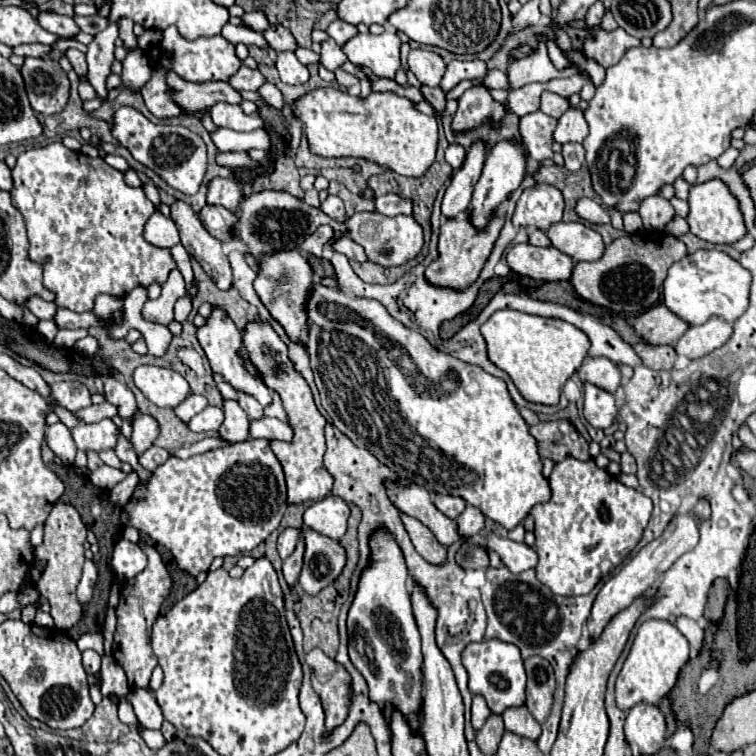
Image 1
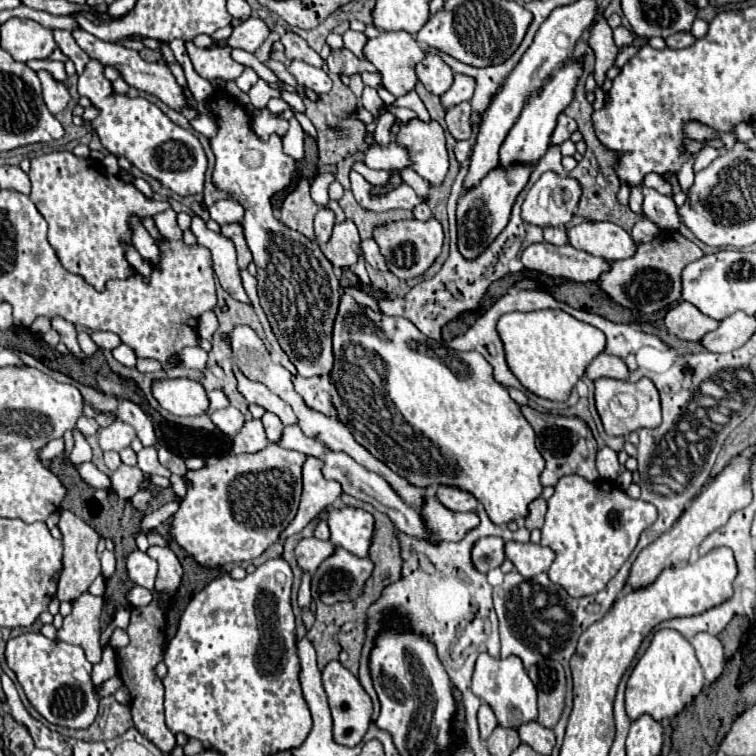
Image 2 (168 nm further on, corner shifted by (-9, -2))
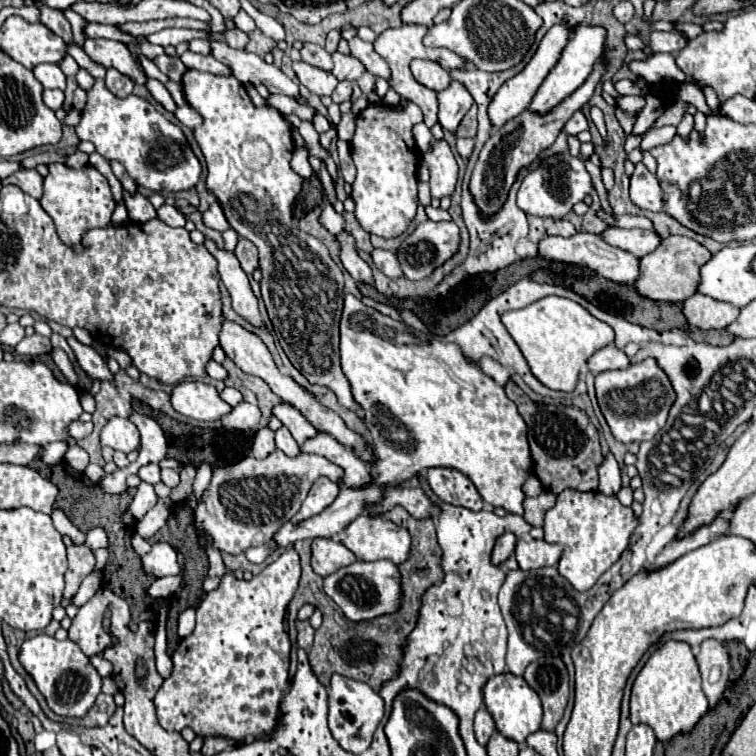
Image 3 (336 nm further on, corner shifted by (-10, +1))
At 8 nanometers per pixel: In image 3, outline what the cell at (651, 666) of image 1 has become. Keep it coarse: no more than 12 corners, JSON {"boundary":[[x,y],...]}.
{"boundary":[[664,642],[634,680],[632,724],[668,742],[708,710],[686,642]]}

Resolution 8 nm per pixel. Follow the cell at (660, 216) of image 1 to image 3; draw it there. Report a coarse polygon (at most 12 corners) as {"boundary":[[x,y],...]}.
{"boundary":[[640,162],[630,178],[630,198],[652,212],[664,210],[664,192]]}

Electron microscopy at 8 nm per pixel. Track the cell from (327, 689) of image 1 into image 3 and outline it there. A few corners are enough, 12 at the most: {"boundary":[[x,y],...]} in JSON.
{"boundary":[[332,674],[328,726],[344,750],[364,752],[384,716],[366,682]]}

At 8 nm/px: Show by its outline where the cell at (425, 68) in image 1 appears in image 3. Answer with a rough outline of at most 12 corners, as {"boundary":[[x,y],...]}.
{"boundary":[[414,60],[412,74],[434,92],[446,90],[450,72],[432,60]]}

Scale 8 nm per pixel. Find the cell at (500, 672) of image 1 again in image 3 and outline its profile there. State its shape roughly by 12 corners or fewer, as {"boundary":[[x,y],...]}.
{"boundary":[[522,676],[488,678],[482,696],[498,732],[522,744],[542,702]]}

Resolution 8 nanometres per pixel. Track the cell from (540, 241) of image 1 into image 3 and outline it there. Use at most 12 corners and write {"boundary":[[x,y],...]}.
{"boundary":[[568,220],[548,224],[548,234],[574,236],[576,228]]}

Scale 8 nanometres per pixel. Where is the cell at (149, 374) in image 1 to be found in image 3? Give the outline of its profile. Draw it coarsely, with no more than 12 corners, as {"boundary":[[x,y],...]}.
{"boundary":[[178,382],[170,404],[196,420],[218,420],[232,408],[214,386]]}

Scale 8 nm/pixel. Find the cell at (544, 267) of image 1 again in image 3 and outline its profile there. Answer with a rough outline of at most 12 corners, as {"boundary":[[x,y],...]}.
{"boundary":[[598,234],[546,236],[544,260],[576,264],[632,284],[638,258]]}

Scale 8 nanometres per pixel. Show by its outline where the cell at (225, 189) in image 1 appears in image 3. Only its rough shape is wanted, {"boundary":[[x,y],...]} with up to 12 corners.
{"boundary":[[214,202],[202,216],[204,224],[224,232],[230,228],[222,206]]}

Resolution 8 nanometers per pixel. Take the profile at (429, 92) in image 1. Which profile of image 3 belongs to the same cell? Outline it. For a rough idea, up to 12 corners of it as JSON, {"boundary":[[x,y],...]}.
{"boundary":[[476,104],[462,118],[456,136],[476,136]]}

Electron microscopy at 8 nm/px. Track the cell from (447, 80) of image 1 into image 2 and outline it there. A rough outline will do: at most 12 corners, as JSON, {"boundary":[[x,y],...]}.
{"boundary":[[457,73],[451,89],[441,95],[443,109],[469,101],[475,79]]}

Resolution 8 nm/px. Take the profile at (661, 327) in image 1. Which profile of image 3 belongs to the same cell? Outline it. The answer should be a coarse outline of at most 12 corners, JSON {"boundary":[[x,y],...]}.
{"boundary":[[704,294],[684,300],[692,328],[722,330],[740,310]]}

